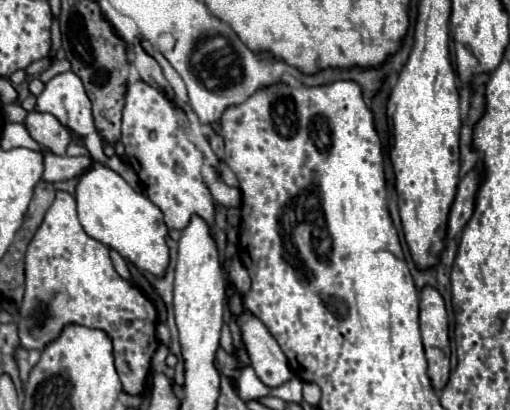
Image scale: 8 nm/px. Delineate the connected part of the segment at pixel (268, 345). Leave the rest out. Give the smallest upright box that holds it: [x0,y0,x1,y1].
[230,294,292,386]

